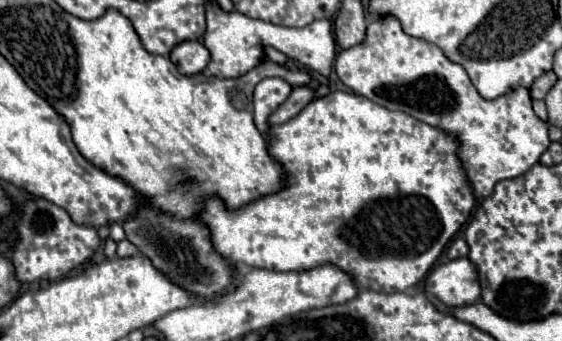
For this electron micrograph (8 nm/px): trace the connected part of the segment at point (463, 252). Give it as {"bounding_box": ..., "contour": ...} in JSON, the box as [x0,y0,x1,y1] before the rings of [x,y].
{"bounding_box":[447,238,469,260],"contour":[[[455,238],[455,240],[451,242],[449,250],[447,250],[447,256],[453,260],[453,258],[467,256],[467,252],[469,252],[469,246],[467,246],[467,242],[465,242],[463,238]]]}

